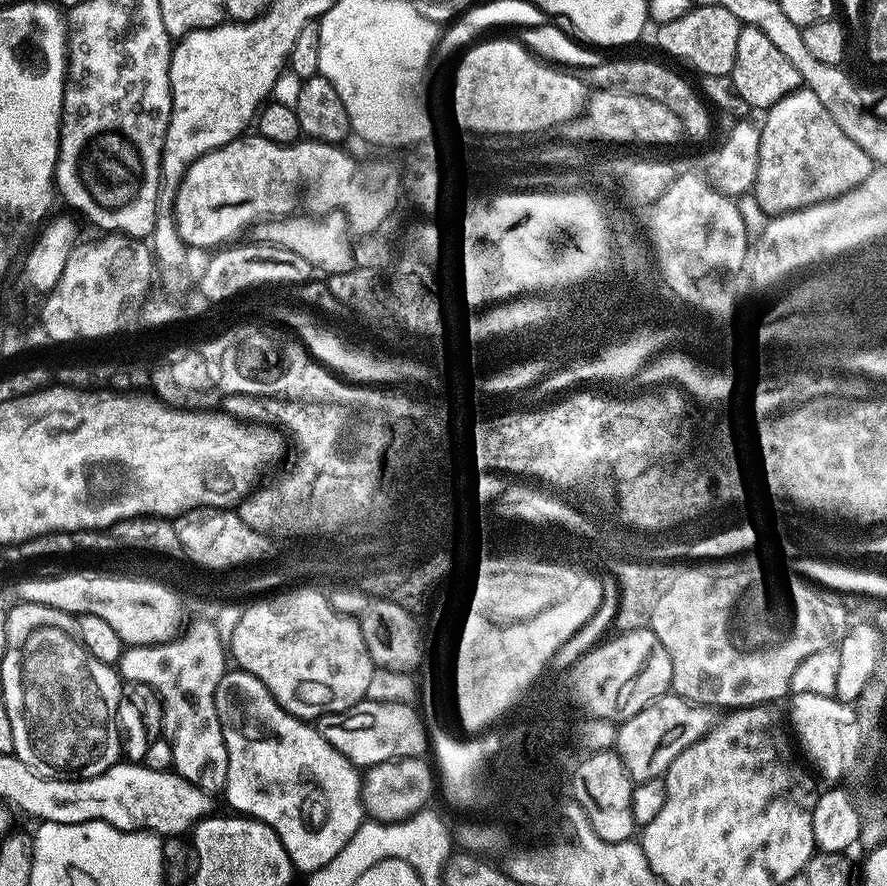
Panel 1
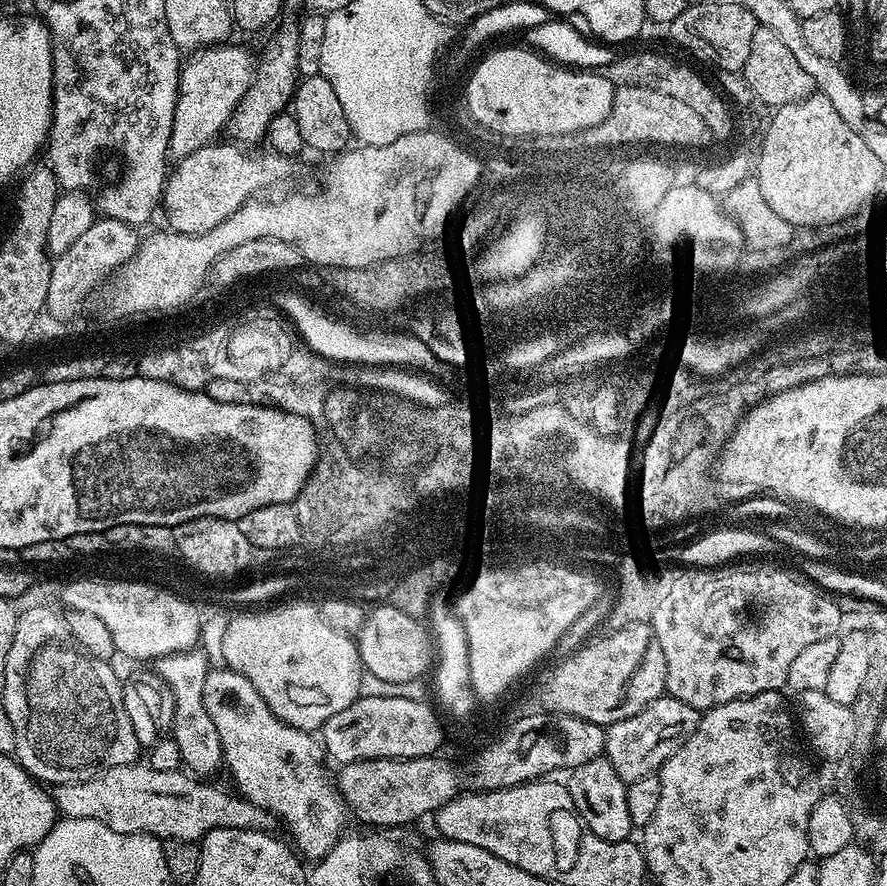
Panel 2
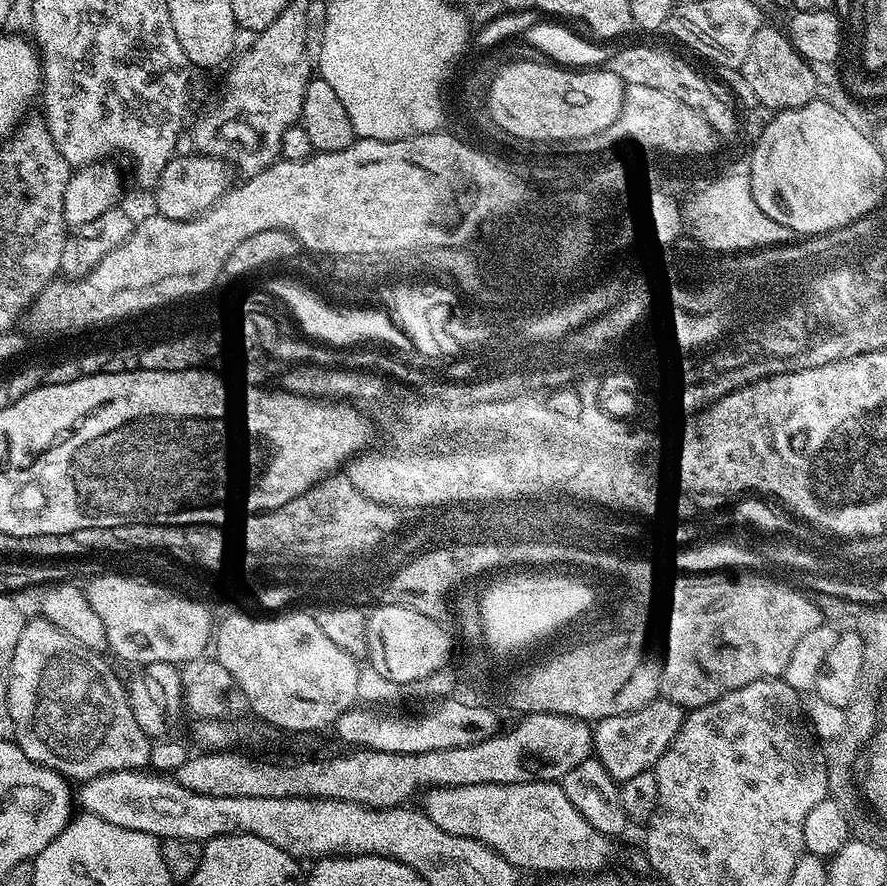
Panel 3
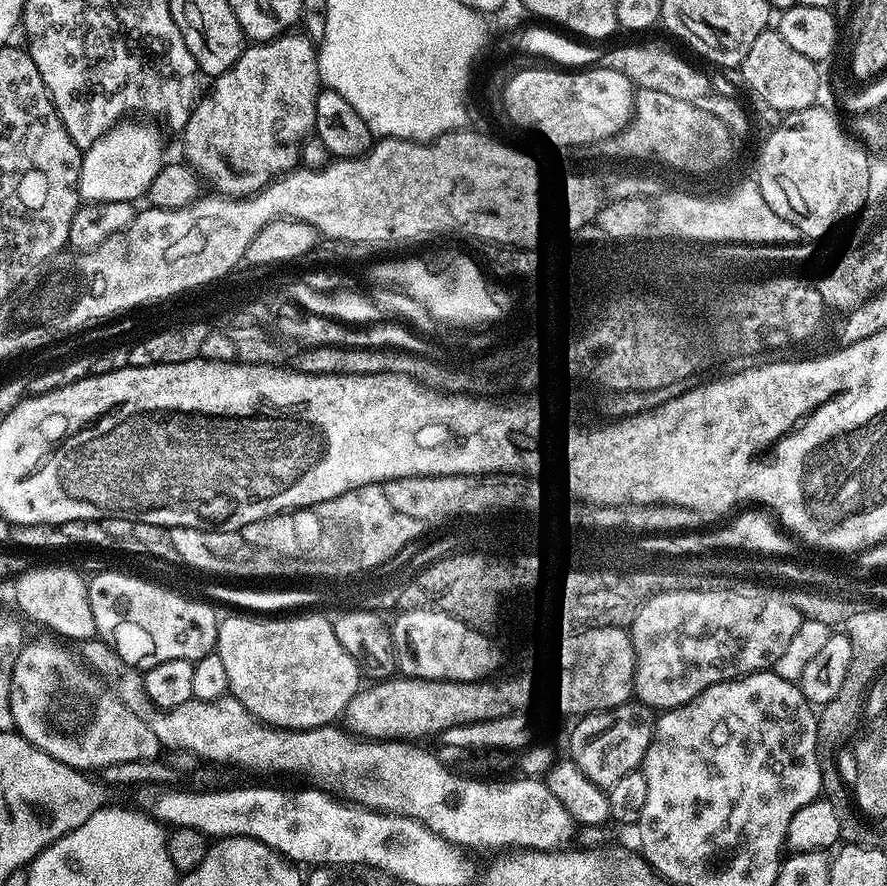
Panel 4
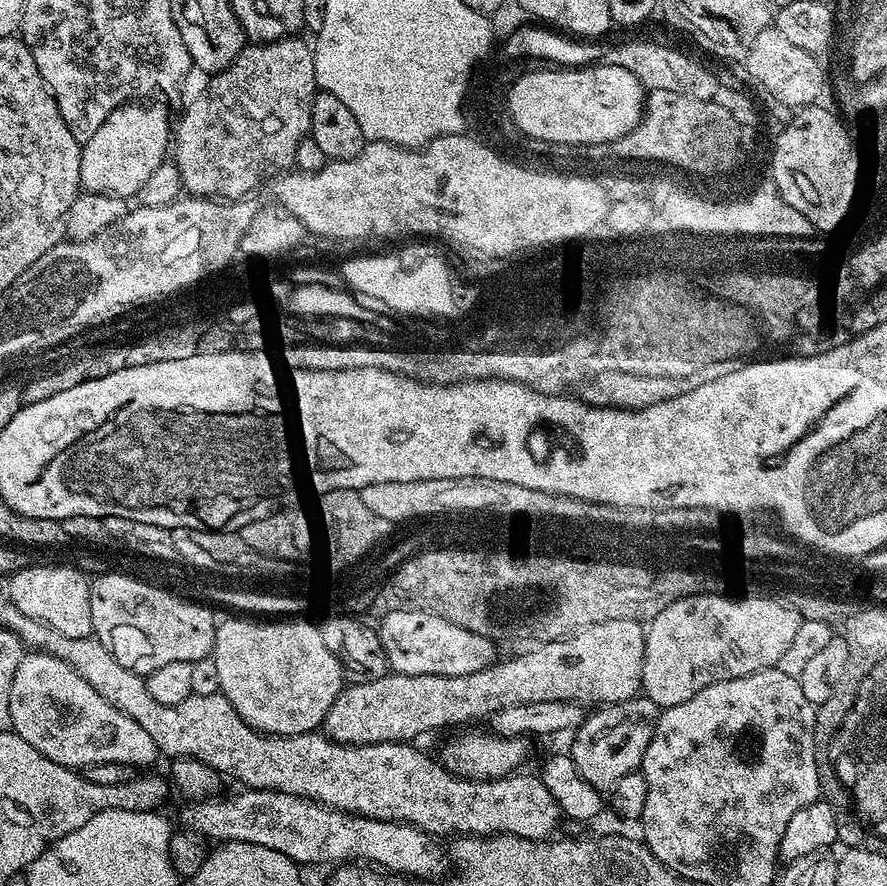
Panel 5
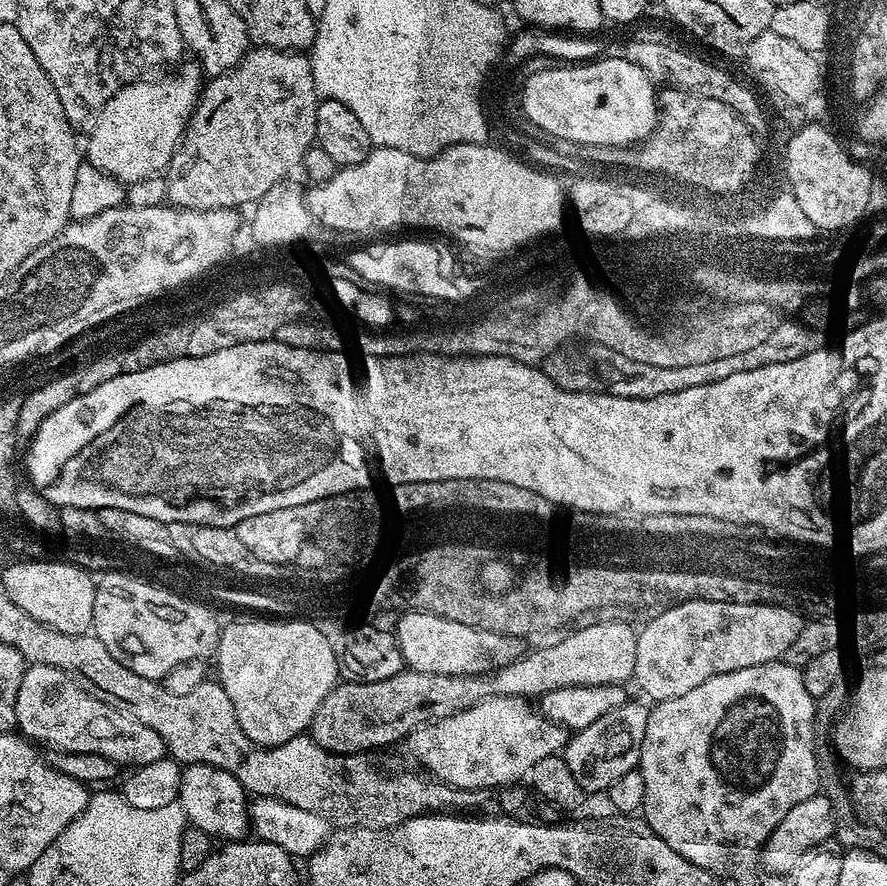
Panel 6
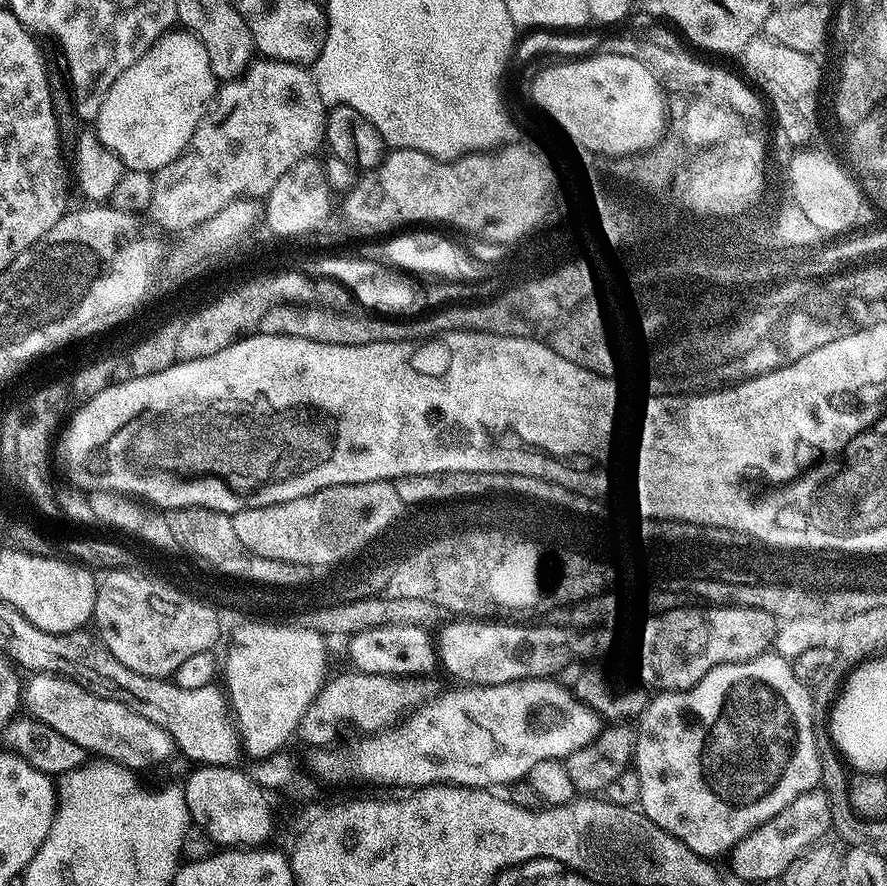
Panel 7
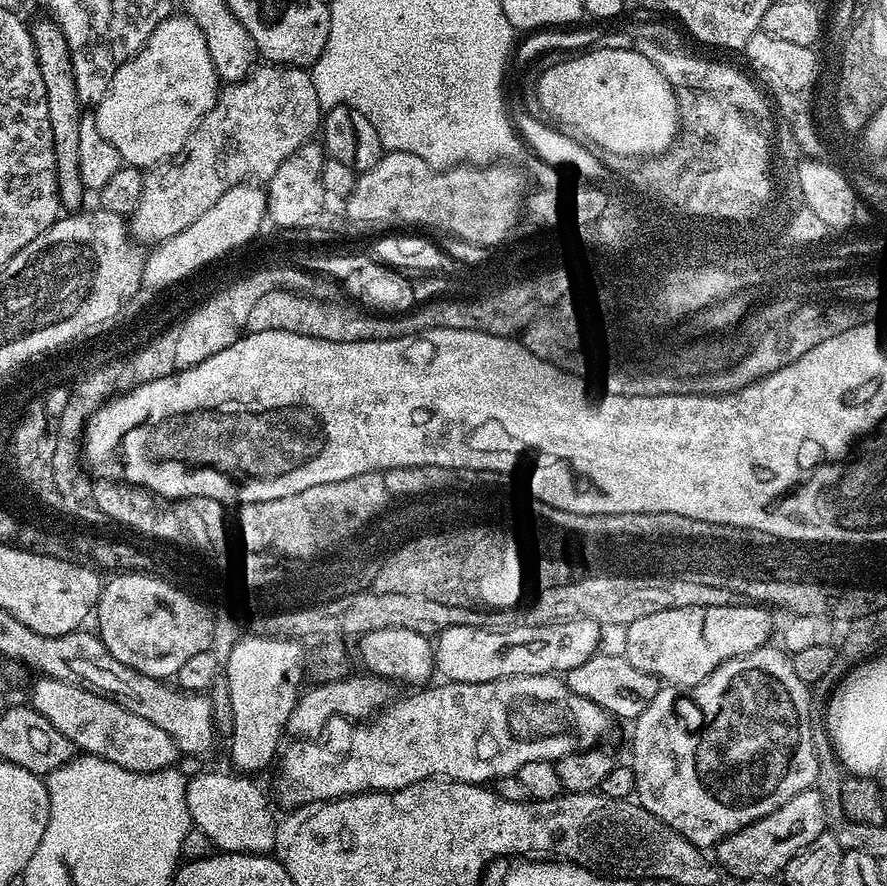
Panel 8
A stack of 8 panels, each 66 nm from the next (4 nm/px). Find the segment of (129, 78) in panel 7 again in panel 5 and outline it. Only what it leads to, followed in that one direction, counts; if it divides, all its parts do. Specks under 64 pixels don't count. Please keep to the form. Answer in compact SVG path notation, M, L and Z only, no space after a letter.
M125 102L121 108L114 110L110 114L110 118L106 118L106 122L102 122L102 126L98 128L98 134L94 134L94 138L90 138L84 143L80 149L80 182L81 185L89 193L100 194L104 193L109 196L123 196L125 198L132 198L139 193L140 187L146 182L146 178L150 178L150 174L154 174L154 170L158 170L158 166L165 163L166 156L164 151L169 151L170 148L170 128L168 132L168 112L160 104L152 104L156 102Z

